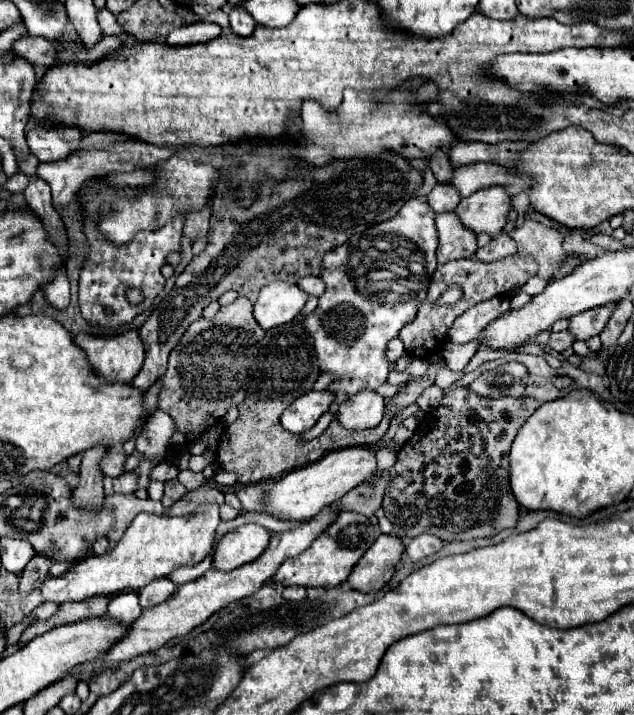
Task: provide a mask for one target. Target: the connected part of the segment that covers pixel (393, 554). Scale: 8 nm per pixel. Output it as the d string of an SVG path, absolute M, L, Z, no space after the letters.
M386 534L378 536L376 542L368 548L368 552L364 552L364 556L358 560L356 568L352 568L346 582L364 594L378 592L394 576L402 552L404 546L400 538Z

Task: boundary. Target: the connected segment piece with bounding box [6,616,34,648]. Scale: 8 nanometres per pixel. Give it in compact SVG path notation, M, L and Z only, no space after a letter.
M26 616L20 624L16 624L16 626L8 628L8 630L6 630L6 648L8 648L8 646L12 646L12 644L16 644L16 642L20 640L20 634L24 632L24 628L26 628L28 624L32 624L32 622L34 622L34 618Z

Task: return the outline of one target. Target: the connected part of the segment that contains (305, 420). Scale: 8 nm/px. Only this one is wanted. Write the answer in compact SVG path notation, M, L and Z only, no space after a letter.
M328 390L322 392L308 392L300 398L296 398L282 414L280 424L282 428L286 428L292 434L300 434L310 430L318 418L328 410L328 406L332 404L334 396Z

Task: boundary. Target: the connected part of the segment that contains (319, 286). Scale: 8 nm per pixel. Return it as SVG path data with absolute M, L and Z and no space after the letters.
M304 276L304 280L298 280L296 284L308 296L320 296L324 292L324 282L318 276Z

